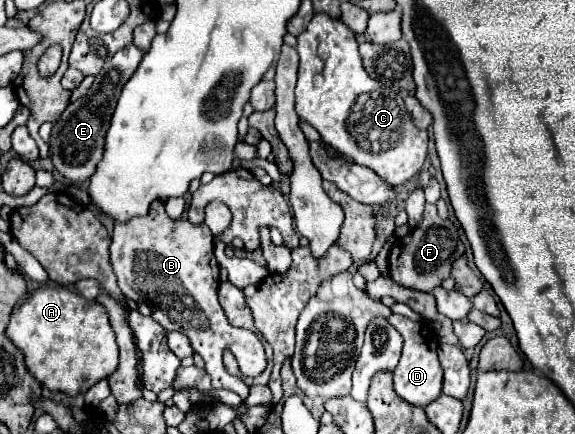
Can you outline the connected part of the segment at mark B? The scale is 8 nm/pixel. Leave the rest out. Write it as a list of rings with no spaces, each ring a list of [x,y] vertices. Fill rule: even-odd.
[[[156,200],[150,204],[148,216],[114,224],[110,262],[114,274],[118,276],[118,286],[126,298],[148,304],[152,312],[160,310],[160,318],[154,320],[166,328],[166,332],[180,330],[190,338],[194,352],[204,358],[206,372],[212,376],[212,386],[216,390],[226,388],[238,392],[242,398],[248,396],[248,386],[240,378],[226,372],[222,352],[232,350],[240,364],[240,372],[252,376],[258,376],[266,368],[266,354],[254,332],[230,326],[224,316],[216,294],[220,284],[220,268],[214,256],[214,236],[206,224],[194,226],[184,218],[172,220],[164,210],[164,202]]]

